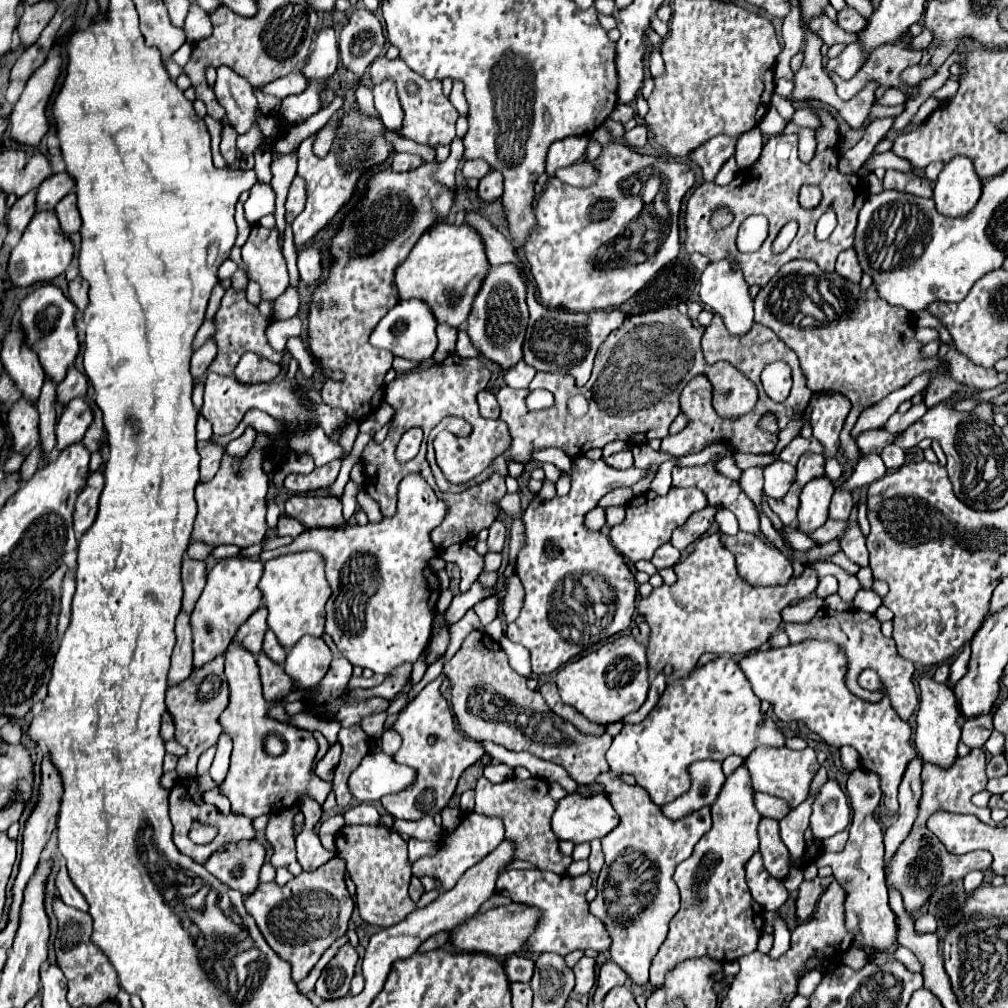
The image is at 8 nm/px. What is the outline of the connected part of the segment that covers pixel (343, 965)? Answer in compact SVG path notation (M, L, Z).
M349 942L345 946L341 946L337 956L327 964L321 978L317 980L315 994L321 1000L333 1000L333 998L347 996L349 994L349 982L355 974L357 960L359 960L359 956Z

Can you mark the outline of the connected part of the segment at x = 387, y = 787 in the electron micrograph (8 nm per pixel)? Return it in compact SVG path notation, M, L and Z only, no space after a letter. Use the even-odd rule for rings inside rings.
M385 752L367 754L363 758L363 762L359 764L359 768L349 778L349 792L353 794L353 798L357 802L375 802L375 800L381 800L387 794L397 794L397 792L405 790L413 780L415 780L415 770L409 768L409 766L397 764Z

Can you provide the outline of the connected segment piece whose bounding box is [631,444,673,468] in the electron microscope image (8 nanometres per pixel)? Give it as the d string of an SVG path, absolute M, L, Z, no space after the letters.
M637 444L637 446L633 446L631 448L631 452L633 452L633 456L635 456L635 468L647 468L649 464L655 464L657 460L669 460L669 458L673 458L673 456L669 456L669 454L661 454L661 452L655 452L655 450L651 450L649 448L649 444Z

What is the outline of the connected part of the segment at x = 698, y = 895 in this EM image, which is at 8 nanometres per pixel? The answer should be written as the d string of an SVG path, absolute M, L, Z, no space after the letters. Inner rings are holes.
M745 764L727 778L717 802L711 806L711 814L713 828L675 870L675 884L681 890L681 912L675 914L669 934L653 958L651 986L661 986L665 974L687 958L709 956L721 962L733 962L757 950L765 918L763 908L751 898L745 884L745 862L759 850L757 824L761 814L753 802L751 776Z

